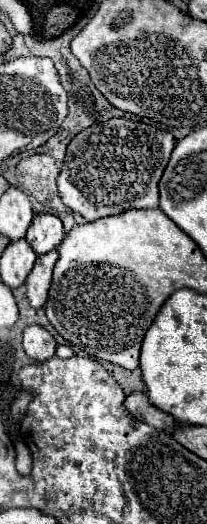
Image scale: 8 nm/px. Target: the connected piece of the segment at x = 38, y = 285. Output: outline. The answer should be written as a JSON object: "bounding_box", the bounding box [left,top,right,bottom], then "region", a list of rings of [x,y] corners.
{"bounding_box":[25,250,57,308],"region":[[[51,250],[37,258],[25,286],[27,286],[27,300],[33,308],[43,308],[47,302],[47,292],[51,284],[51,274],[57,262],[57,250]]]}

